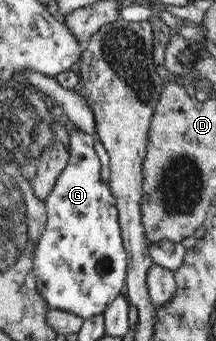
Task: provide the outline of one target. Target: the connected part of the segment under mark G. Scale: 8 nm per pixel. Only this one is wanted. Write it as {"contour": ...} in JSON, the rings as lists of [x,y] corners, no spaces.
{"contour":[[[71,129],[69,160],[59,174],[51,194],[45,201],[46,218],[43,234],[36,243],[33,260],[33,275],[37,289],[50,309],[77,315],[83,320],[104,315],[107,308],[121,295],[126,282],[128,258],[125,250],[115,197],[108,183],[101,181],[101,163],[95,151],[95,140],[91,134]]]}

